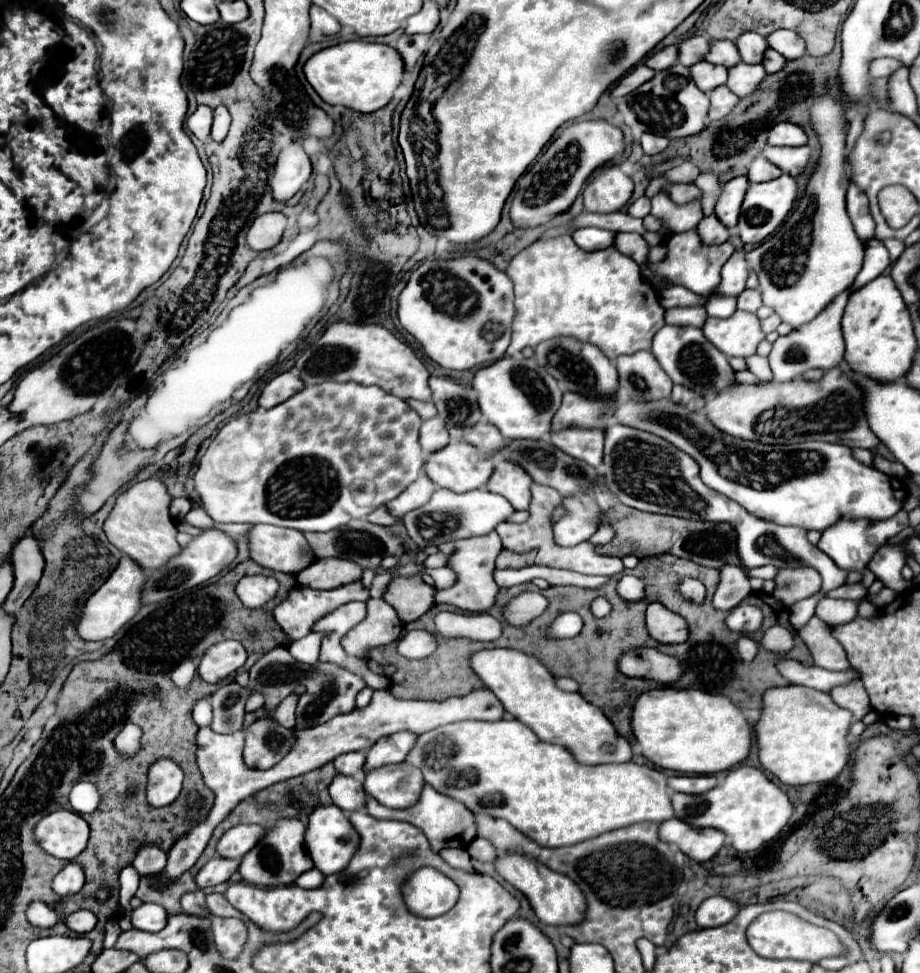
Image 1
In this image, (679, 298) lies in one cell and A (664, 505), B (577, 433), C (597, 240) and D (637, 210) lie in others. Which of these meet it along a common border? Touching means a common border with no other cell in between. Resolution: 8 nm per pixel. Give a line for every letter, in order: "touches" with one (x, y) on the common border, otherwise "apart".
A: apart
B: apart
C: apart
D: apart

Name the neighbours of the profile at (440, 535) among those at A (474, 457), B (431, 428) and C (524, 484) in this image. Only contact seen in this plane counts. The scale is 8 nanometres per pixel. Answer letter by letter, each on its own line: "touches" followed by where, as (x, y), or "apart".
A: touches (461, 492)
B: apart
C: touches (502, 496)

